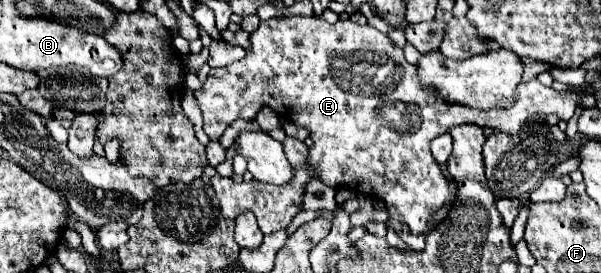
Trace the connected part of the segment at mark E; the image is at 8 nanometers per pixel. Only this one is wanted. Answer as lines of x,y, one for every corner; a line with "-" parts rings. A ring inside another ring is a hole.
270,18
260,22
258,30
250,34
252,48
246,52
246,58
234,62
224,68
212,68
208,80
204,82
202,90
194,92
196,104
204,116
204,132
210,140
218,140
224,130
234,120
254,120
258,110
268,104
282,120
294,122
310,130
310,138
314,146
310,148
306,168
294,170
294,180
284,186
262,184
258,180
250,182
232,182
232,178
212,176
210,184
216,190
220,200
222,216
236,218
244,210
252,210
260,230
268,236
272,232
284,230
290,220
302,210
302,198
306,192
306,184
312,178
312,168
316,170
318,178
332,188
348,188
358,194
368,194
376,200
382,200
390,212
388,226
392,226
398,234
402,232
404,224
410,228
412,234
424,234
428,218
438,212
450,198
450,182
441,166
430,152
430,142
450,132
450,128
460,124
476,124
482,128
502,130
502,132
516,132
522,124
530,120
534,114
558,114
560,120
570,120
574,116
576,106
580,104
580,97
574,92
557,92
551,87
542,85
538,80
526,82
518,86
516,100
512,108
492,108
492,110
478,110
466,108
462,104
446,104
438,100
438,94
426,90
420,84
416,74
418,68
408,64
402,48
398,48
388,34
372,28
370,24
360,26
352,20
340,20
338,24
328,24
322,18

